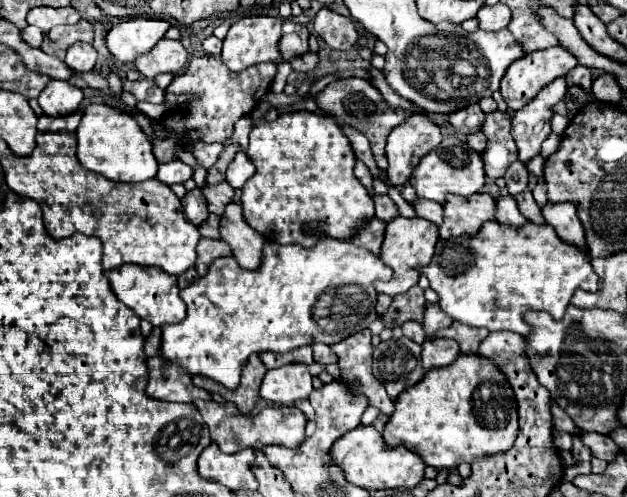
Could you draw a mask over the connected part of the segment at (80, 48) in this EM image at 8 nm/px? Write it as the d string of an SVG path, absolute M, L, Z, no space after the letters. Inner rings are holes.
M76 42L66 50L66 62L74 72L90 72L90 70L94 70L96 56L98 54L92 48L92 44Z

